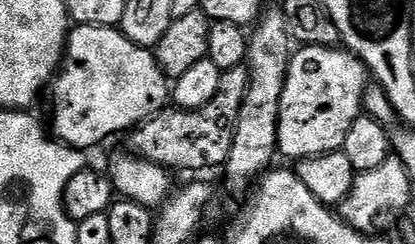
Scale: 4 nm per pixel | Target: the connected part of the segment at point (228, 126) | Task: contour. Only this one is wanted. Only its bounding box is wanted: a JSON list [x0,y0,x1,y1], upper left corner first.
[126,65,249,170]

